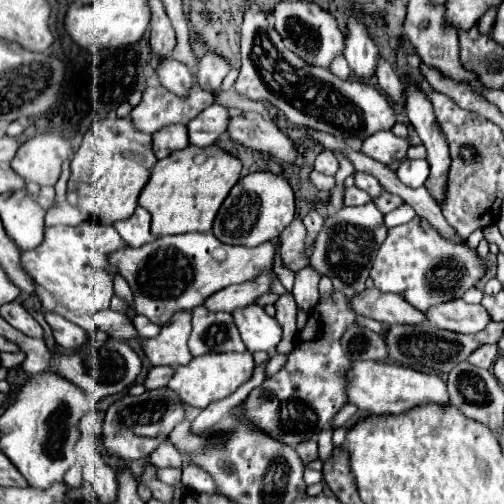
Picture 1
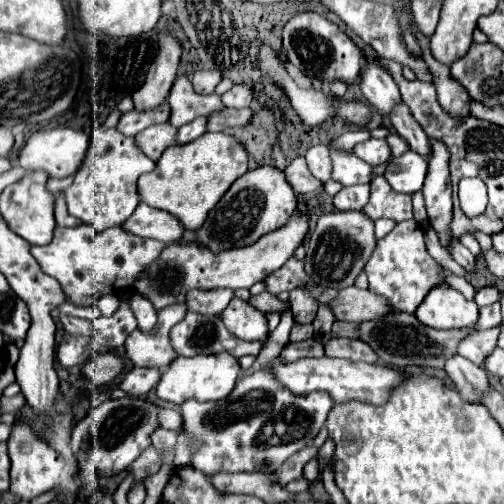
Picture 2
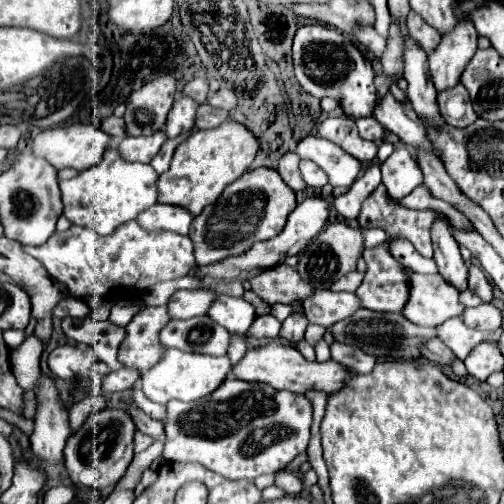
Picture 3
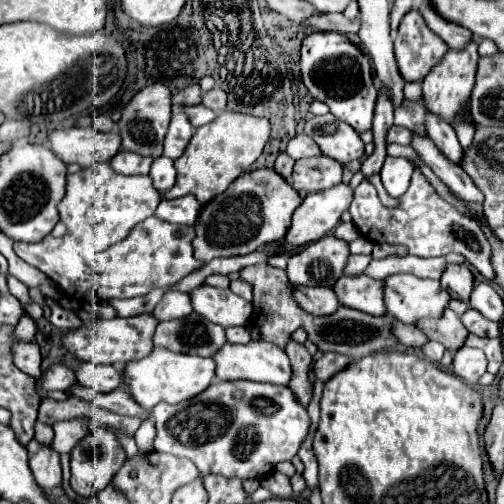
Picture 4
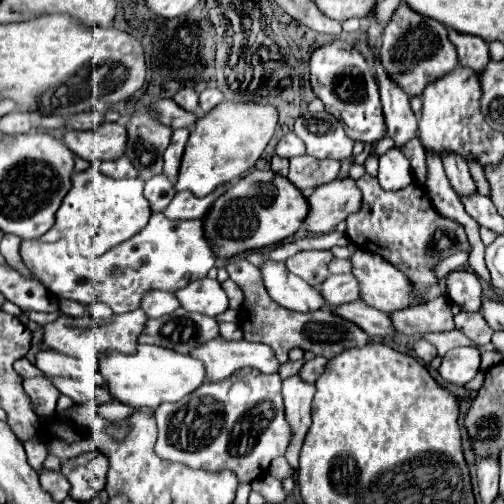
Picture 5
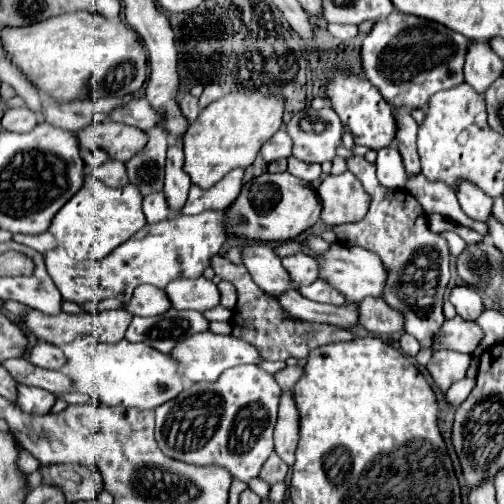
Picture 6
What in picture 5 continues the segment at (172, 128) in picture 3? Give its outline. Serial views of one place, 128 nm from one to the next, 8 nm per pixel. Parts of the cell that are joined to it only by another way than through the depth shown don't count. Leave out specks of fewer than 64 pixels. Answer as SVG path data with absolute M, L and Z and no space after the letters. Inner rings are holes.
M178 128L172 134L170 146L164 152L164 174L176 184L178 180L178 170L180 170L180 162L182 162L182 154L184 154L184 146L188 140L190 130L188 128Z

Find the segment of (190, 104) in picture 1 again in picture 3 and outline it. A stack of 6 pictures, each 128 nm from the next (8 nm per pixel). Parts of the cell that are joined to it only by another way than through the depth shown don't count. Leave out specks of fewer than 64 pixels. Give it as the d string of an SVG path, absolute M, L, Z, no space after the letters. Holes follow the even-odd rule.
M116 116L104 118L100 128L102 128L106 134L110 134L114 140L120 140L120 138L126 136L126 132L124 132L124 120L122 120L122 118L116 118Z

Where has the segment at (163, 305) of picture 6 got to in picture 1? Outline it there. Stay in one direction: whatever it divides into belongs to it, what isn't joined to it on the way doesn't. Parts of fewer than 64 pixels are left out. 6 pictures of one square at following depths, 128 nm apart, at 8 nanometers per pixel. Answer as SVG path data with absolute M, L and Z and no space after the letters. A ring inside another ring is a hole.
M264 272L262 276L258 276L252 282L246 284L232 284L226 286L222 290L218 290L216 294L212 294L204 306L212 312L232 312L234 308L242 308L248 304L254 304L254 300L260 294L266 294L270 290L270 282L272 282L274 274L272 272Z

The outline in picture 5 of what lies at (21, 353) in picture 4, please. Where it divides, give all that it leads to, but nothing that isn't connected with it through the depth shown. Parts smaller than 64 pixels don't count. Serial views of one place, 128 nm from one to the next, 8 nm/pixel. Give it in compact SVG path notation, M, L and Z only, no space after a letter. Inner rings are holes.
M20 358L16 364L14 364L14 370L22 376L22 378L34 378L34 376L46 376L40 368L36 368L36 364L32 364L30 360L26 358Z

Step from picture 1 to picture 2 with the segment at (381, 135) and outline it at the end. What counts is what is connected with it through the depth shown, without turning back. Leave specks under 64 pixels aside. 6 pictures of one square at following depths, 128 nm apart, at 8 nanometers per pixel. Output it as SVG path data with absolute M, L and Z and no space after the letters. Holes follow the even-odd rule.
M370 138L362 144L356 144L354 154L372 166L380 166L390 160L390 148L388 148L386 140L376 140L376 138Z

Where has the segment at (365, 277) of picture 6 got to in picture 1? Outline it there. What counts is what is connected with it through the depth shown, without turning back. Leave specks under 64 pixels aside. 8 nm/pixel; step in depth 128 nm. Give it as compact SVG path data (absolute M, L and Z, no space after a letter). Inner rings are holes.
M448 300L444 304L436 304L424 312L428 322L432 322L436 328L452 330L452 332L480 332L490 322L488 312L480 304L466 304L460 300Z

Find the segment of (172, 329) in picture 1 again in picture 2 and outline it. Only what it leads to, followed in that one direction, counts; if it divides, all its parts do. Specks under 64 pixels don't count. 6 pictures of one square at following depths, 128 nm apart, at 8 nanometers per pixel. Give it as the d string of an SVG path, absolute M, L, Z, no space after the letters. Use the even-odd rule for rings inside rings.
M172 304L168 308L158 310L158 322L150 332L142 332L136 328L136 332L128 336L124 344L126 358L134 366L166 368L176 358L176 352L168 340L168 332L174 324L184 320L184 316L186 316L184 304Z

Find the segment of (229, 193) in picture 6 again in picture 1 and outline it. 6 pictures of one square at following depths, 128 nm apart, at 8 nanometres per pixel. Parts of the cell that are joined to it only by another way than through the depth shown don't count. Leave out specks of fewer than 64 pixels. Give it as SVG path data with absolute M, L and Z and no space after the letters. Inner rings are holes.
M140 206L136 208L136 212L130 218L114 224L114 228L132 246L142 246L142 244L148 244L148 242L156 240L156 236L152 236L152 232L150 232L148 210L140 208Z

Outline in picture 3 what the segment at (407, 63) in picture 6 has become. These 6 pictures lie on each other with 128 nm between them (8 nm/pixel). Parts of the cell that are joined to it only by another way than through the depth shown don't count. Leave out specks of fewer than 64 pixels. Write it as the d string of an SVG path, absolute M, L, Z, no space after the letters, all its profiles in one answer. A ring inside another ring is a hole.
M416 12L408 14L406 28L408 34L412 34L412 40L416 40L416 44L420 44L420 48L424 48L426 54L434 52L436 44L440 44L440 34L432 26L428 26Z

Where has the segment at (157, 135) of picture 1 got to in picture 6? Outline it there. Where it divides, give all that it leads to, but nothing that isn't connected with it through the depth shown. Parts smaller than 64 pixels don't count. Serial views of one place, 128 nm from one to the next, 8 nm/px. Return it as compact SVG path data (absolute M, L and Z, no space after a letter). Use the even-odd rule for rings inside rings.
M108 160L106 164L102 164L100 168L94 170L94 174L108 186L112 188L122 188L124 184L128 184L128 176L126 176L126 166L118 160Z

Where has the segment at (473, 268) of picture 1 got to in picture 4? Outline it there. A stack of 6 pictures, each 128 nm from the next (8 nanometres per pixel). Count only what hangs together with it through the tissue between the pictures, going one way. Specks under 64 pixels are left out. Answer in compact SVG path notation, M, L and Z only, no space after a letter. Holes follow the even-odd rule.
M362 274L362 276L342 276L340 280L336 280L332 290L336 292L340 306L380 316L386 314L382 300L382 286L384 286L382 280L374 280Z

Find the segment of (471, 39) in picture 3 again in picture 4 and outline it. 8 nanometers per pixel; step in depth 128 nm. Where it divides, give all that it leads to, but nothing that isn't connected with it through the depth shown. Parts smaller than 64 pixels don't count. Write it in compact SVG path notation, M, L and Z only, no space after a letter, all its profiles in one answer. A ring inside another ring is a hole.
M472 42L464 50L448 50L448 54L442 58L440 64L436 64L428 76L422 80L422 90L424 90L424 106L428 112L436 112L436 116L444 116L450 124L454 122L456 116L462 116L466 108L470 108L470 96L472 88L476 84L476 64L478 64L478 44Z

